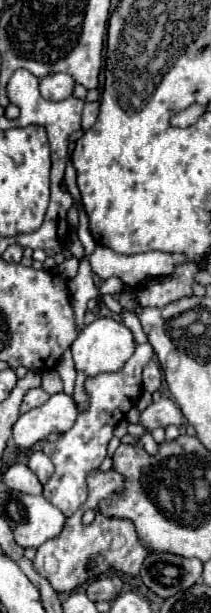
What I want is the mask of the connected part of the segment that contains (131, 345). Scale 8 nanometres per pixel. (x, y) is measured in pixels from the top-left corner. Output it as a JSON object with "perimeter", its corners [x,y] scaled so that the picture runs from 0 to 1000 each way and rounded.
{"perimeter":[[[460,519],[431,529],[412,529],[384,545],[355,551],[355,558],[336,561],[336,577],[346,577],[346,591],[365,604],[393,604],[412,613],[460,613],[479,607],[555,607],[583,600],[583,594],[621,584],[640,571],[640,558],[630,558],[630,545],[621,538],[536,522],[536,519]]]}

